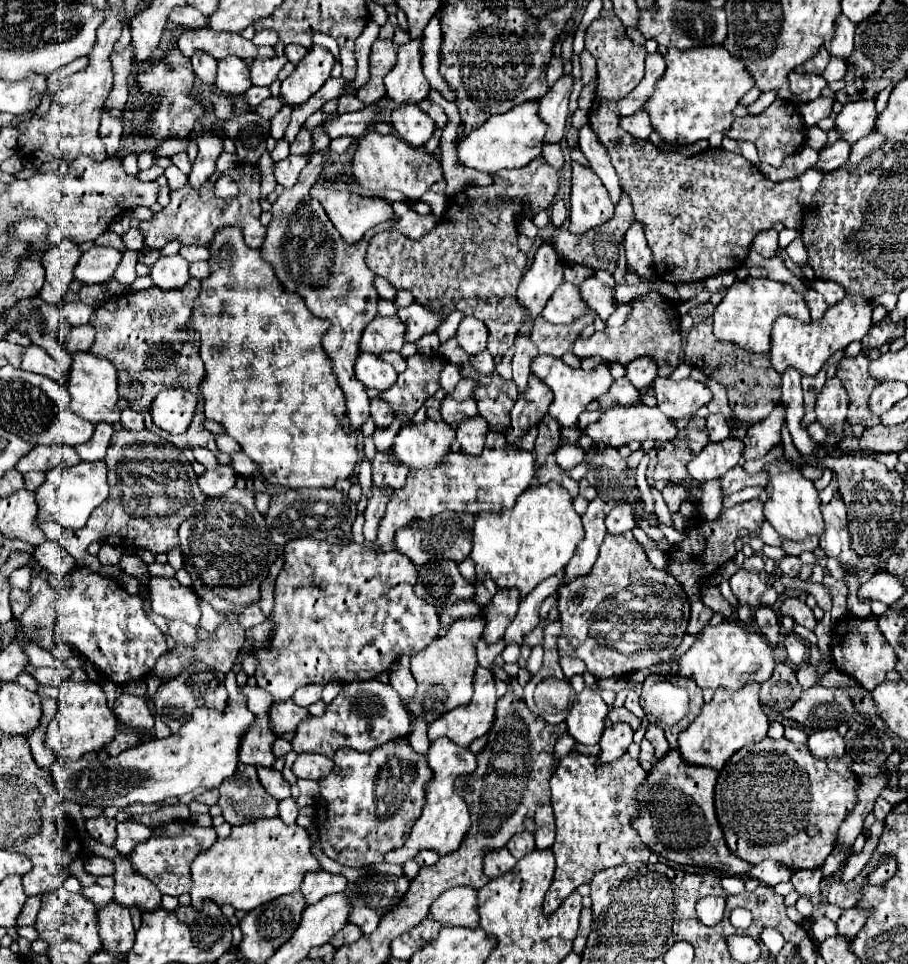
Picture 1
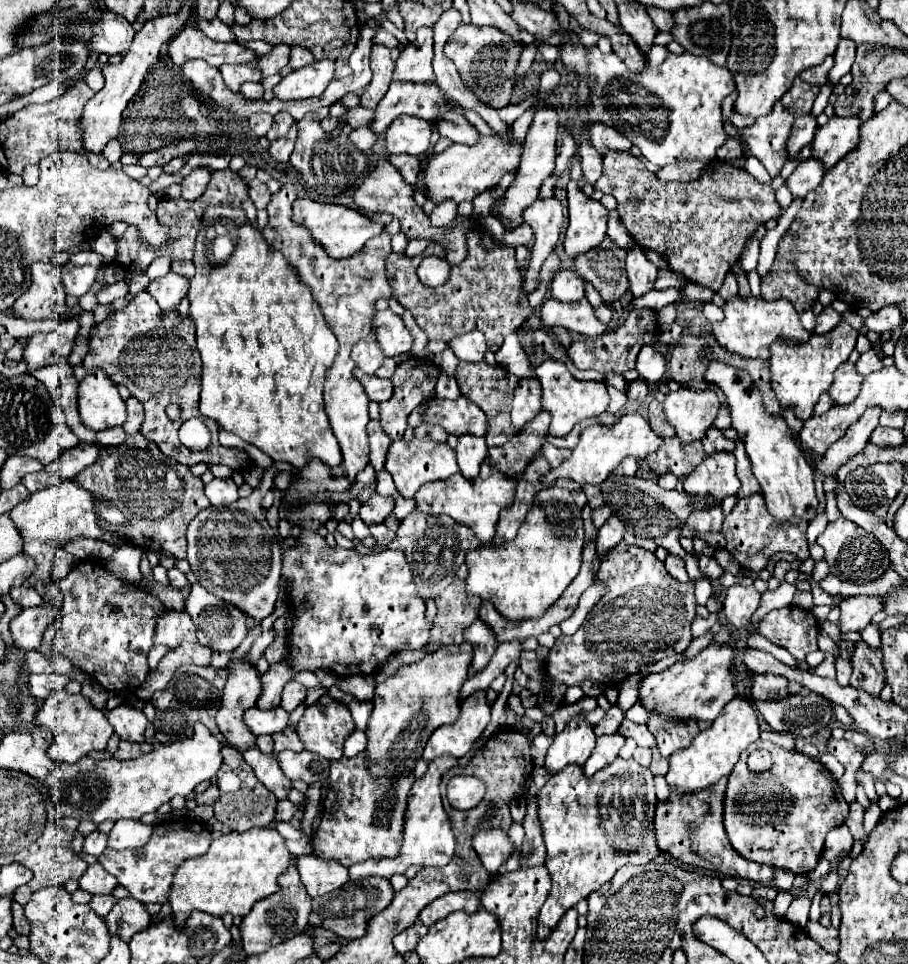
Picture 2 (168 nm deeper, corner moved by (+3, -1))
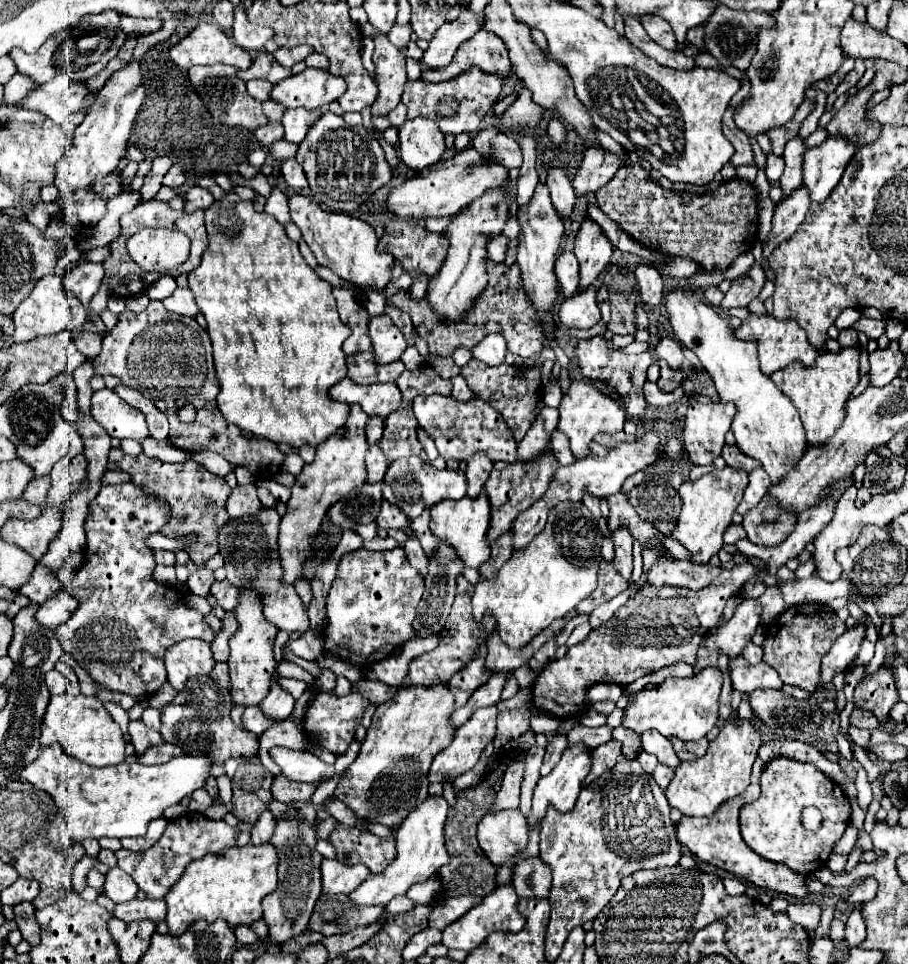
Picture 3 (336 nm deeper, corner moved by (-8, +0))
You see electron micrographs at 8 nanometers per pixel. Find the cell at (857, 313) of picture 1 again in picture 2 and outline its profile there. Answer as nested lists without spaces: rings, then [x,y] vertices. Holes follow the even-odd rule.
[[[844,318],[842,322],[830,330],[830,334],[812,334],[806,342],[790,342],[790,338],[778,338],[774,346],[770,346],[770,374],[772,388],[782,406],[794,406],[796,416],[806,420],[812,416],[812,406],[822,392],[828,392],[834,376],[832,372],[848,360],[850,352],[856,346],[858,330],[854,330]]]

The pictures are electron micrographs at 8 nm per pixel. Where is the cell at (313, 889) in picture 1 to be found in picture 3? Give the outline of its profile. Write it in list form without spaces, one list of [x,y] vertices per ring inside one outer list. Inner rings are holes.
[[[323,859],[321,863],[321,875],[323,875],[323,893],[345,893],[349,895],[355,891],[369,875],[369,869],[365,865],[341,865],[333,859]]]

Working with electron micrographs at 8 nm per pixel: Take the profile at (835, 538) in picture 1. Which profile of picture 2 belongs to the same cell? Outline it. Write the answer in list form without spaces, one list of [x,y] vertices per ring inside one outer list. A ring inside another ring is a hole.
[[[842,516],[834,522],[828,522],[826,530],[818,536],[816,542],[826,552],[826,560],[830,564],[830,574],[840,576],[842,580],[858,580],[864,576],[866,576],[866,580],[874,580],[890,566],[890,558],[886,556],[884,546],[880,546],[880,542],[872,534],[866,534],[858,524],[842,518]]]

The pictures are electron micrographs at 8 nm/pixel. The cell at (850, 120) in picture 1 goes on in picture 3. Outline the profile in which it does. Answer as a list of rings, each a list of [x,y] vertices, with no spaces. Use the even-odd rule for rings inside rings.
[[[827,137],[821,147],[805,153],[803,187],[809,189],[811,203],[823,203],[839,183],[855,145],[843,137]]]

